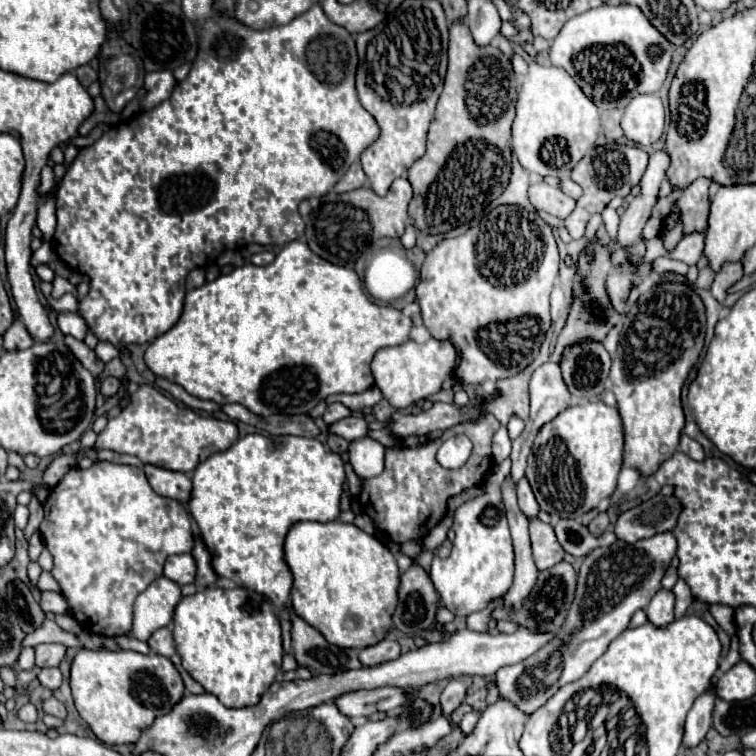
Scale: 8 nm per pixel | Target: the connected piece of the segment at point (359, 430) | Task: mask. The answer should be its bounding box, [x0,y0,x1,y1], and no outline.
[329,415,369,441]

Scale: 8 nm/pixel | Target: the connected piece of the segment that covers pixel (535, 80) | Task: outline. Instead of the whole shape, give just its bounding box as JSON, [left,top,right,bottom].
[511,63,599,175]

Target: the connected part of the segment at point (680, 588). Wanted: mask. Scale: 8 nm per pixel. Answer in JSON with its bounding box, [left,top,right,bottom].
[673,579,693,619]

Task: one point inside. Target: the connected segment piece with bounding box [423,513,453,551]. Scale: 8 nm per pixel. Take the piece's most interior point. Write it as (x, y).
(437, 536)

